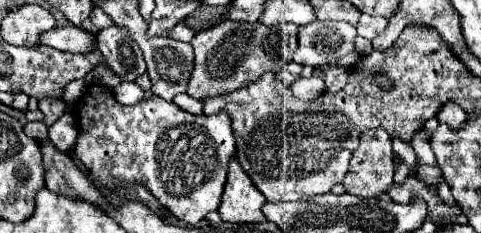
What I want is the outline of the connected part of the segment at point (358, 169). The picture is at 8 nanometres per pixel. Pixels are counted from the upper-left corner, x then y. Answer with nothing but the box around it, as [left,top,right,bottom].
[343,128,393,198]

